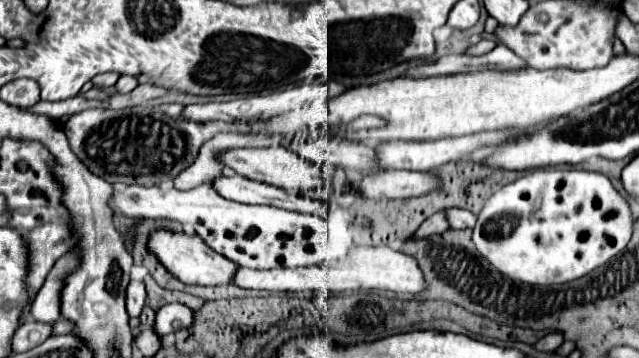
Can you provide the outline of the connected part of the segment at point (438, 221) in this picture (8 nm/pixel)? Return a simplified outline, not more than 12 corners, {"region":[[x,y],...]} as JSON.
{"region":[[436,212],[414,232],[414,238],[442,234],[450,228],[446,212]]}

